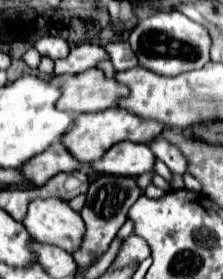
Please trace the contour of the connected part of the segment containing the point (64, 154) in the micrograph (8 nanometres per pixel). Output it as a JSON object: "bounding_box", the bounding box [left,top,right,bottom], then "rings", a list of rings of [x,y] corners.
{"bounding_box":[22,142,90,186],"rings":[[[62,142],[52,144],[46,152],[34,156],[30,162],[26,162],[22,166],[22,172],[26,174],[26,178],[36,184],[36,186],[44,186],[54,174],[60,172],[74,172],[74,170],[90,170],[90,164],[78,162]]]}

